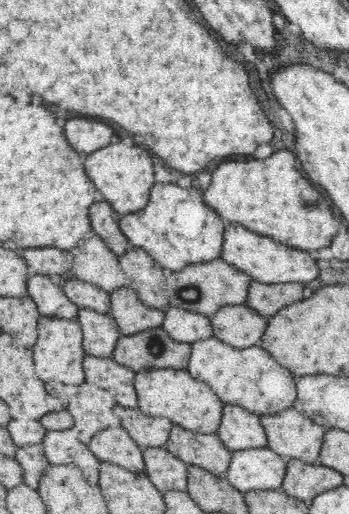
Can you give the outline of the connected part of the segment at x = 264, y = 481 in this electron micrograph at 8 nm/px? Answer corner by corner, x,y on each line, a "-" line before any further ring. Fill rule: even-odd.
268,446
232,452
225,477
242,493
249,490
281,490
287,459

